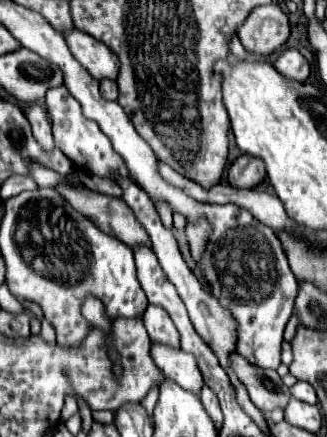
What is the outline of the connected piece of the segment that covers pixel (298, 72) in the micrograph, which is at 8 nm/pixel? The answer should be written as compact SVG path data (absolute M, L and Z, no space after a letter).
M283 49L273 65L283 77L293 81L307 81L311 73L307 59L297 49Z

